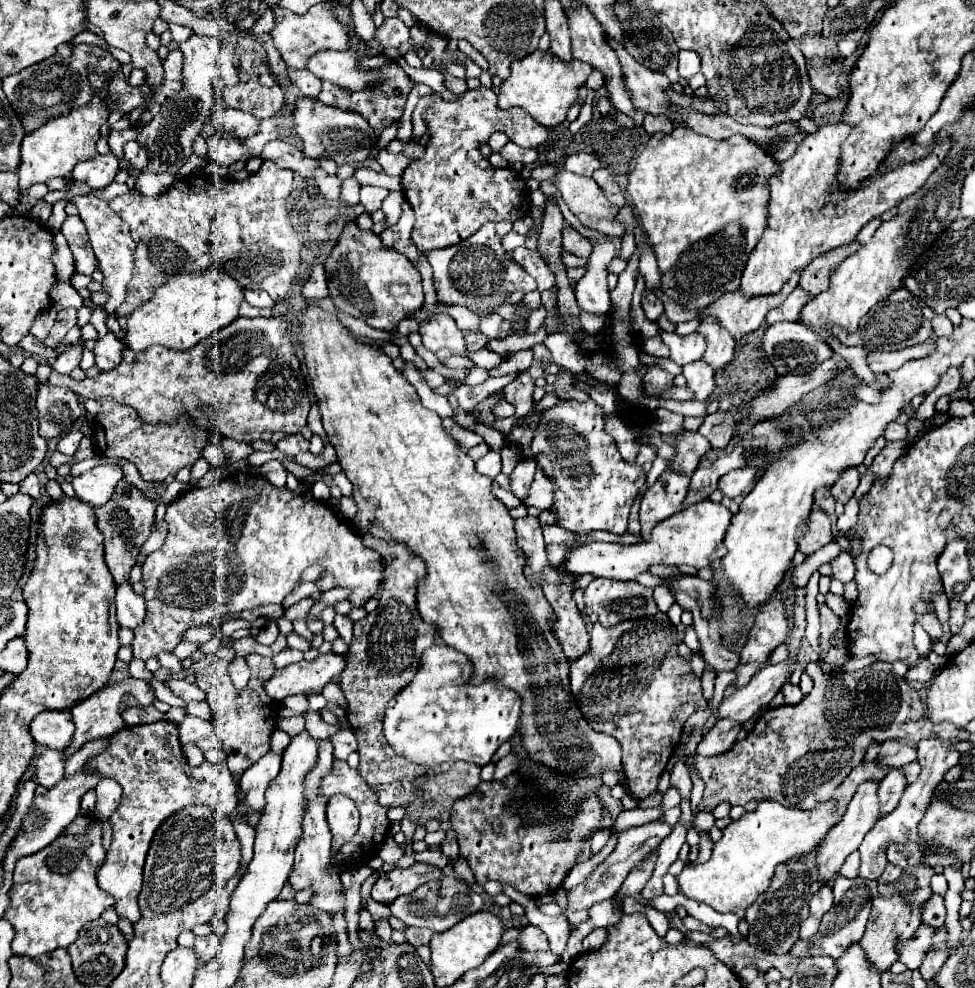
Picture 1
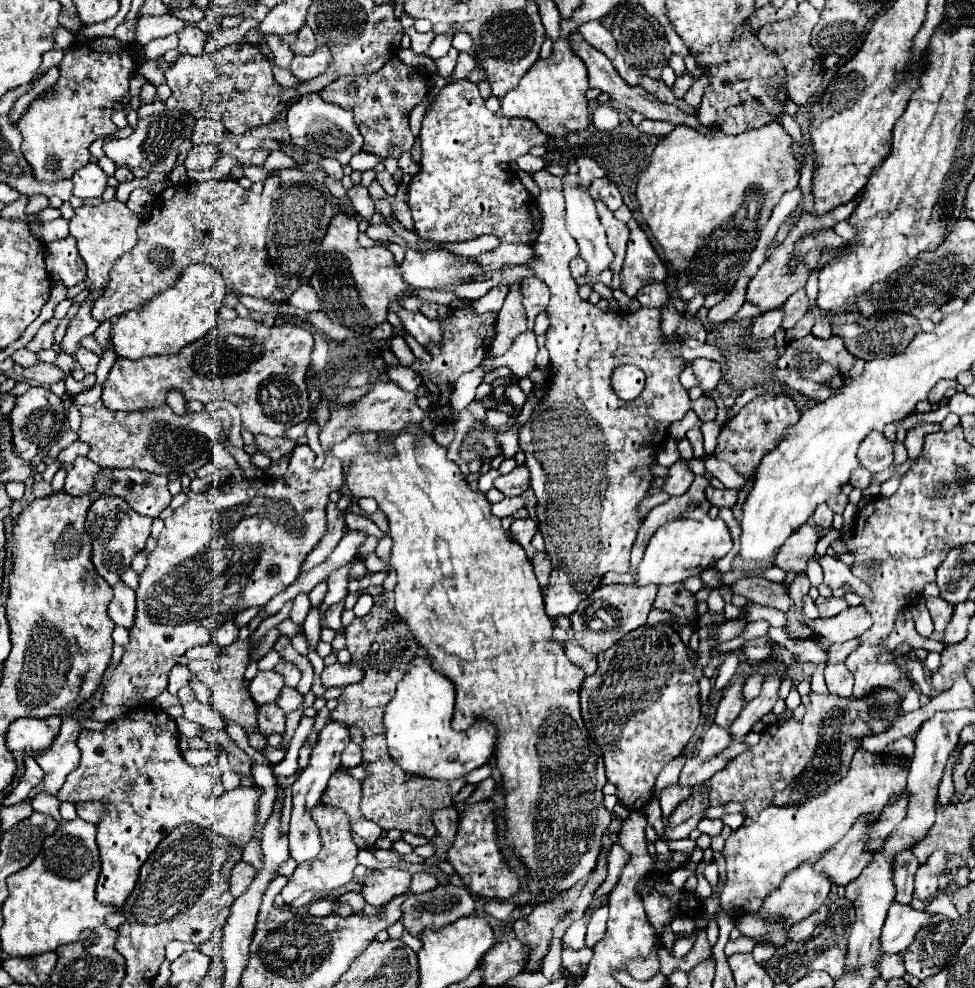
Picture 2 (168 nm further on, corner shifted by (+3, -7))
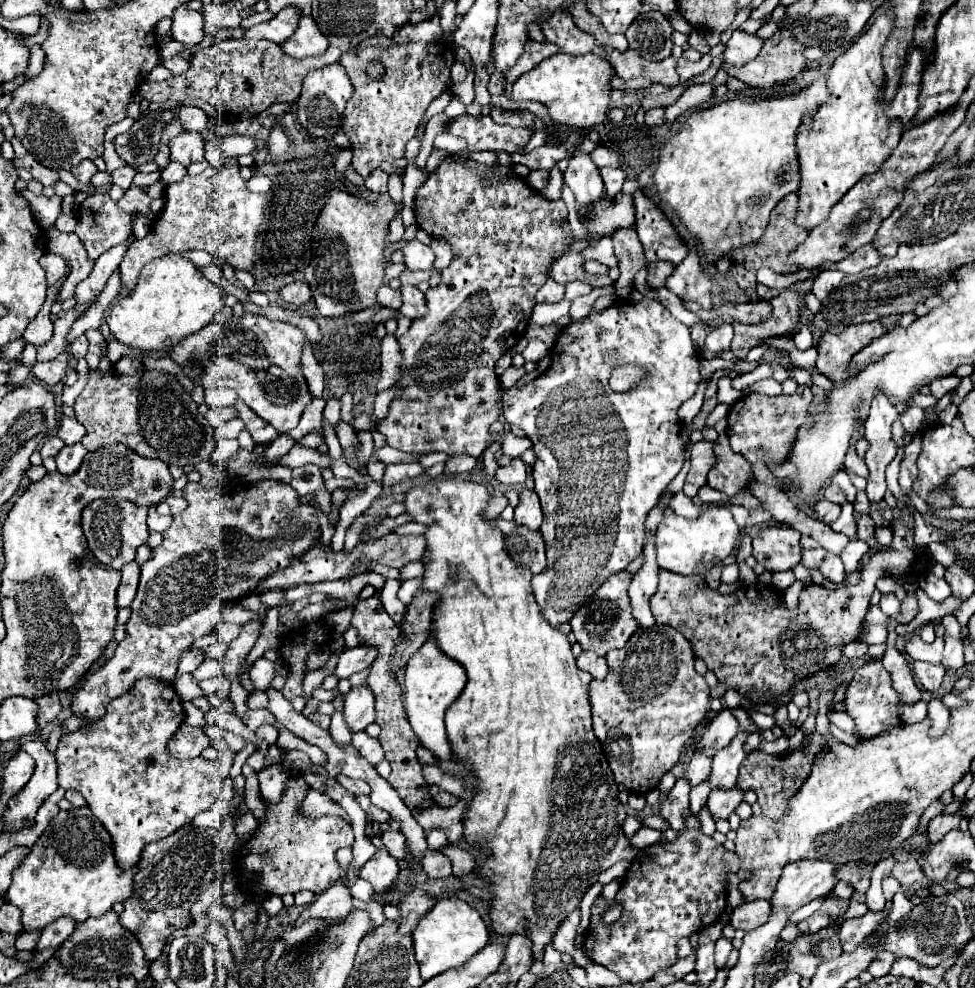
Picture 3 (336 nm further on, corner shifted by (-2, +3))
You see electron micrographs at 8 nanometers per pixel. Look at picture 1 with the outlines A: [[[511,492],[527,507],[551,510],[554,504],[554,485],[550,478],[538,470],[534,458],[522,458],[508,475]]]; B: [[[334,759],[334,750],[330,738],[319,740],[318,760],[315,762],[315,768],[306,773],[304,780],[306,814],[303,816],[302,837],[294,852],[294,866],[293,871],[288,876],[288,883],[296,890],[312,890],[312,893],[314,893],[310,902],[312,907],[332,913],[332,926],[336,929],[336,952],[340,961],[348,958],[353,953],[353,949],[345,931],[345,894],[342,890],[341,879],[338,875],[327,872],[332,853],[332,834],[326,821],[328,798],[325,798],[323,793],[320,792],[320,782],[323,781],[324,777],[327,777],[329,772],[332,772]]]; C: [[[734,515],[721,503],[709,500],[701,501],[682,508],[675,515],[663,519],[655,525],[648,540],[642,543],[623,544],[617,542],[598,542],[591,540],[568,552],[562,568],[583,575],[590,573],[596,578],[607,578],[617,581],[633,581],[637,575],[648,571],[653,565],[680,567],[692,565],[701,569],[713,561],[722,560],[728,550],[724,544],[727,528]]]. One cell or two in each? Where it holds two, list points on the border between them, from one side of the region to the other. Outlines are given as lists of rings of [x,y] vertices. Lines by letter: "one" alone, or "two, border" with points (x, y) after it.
A: two, border (537, 469), (533, 474), (526, 497), (522, 500)
B: one
C: one

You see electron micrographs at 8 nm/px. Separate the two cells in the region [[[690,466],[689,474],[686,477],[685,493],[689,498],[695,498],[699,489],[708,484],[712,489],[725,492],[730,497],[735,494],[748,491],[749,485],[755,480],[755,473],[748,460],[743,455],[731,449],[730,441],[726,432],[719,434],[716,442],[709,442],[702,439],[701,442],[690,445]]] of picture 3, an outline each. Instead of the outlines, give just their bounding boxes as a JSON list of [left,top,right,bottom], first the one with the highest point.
[[706,432,755,497],[685,439,718,498]]

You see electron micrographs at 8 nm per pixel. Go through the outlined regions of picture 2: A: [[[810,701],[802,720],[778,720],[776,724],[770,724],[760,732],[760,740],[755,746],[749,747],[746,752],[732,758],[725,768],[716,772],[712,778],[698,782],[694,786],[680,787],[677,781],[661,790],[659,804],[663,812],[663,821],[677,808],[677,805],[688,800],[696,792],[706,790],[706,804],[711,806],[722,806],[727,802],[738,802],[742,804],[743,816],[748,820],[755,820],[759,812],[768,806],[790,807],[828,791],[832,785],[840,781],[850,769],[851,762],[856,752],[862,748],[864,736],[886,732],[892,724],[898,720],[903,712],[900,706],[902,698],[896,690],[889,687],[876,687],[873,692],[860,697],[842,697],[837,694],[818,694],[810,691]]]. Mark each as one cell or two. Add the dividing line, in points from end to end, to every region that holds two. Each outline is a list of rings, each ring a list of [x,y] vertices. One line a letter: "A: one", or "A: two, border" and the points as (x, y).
A: one

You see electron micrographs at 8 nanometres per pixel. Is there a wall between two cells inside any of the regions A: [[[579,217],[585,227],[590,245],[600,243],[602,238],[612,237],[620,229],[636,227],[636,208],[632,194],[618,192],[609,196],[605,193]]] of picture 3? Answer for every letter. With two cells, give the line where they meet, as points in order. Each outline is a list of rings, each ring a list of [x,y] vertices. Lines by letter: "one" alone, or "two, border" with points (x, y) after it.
A: one

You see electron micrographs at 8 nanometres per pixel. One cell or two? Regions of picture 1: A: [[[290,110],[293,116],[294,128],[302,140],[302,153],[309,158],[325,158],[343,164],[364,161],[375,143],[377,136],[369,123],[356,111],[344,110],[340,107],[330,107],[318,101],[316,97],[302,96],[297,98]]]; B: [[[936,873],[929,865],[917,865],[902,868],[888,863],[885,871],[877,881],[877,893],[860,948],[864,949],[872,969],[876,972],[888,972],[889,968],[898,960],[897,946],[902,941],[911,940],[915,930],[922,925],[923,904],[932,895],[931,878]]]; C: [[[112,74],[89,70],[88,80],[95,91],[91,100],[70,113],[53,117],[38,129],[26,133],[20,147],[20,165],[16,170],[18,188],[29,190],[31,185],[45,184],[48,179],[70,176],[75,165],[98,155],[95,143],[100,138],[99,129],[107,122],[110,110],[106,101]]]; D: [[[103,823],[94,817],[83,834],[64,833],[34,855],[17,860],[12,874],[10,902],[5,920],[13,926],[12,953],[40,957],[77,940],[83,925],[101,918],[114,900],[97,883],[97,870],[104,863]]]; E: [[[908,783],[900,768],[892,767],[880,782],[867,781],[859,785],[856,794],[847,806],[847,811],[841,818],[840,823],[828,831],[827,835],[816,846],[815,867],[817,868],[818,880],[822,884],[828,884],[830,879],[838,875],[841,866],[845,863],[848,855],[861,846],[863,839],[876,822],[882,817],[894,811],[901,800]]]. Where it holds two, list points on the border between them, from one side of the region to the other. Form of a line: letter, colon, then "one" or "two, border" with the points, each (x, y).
A: one
B: one
C: one
D: one
E: two, border (878, 782), (877, 800), (879, 809), (877, 816), (879, 818)

